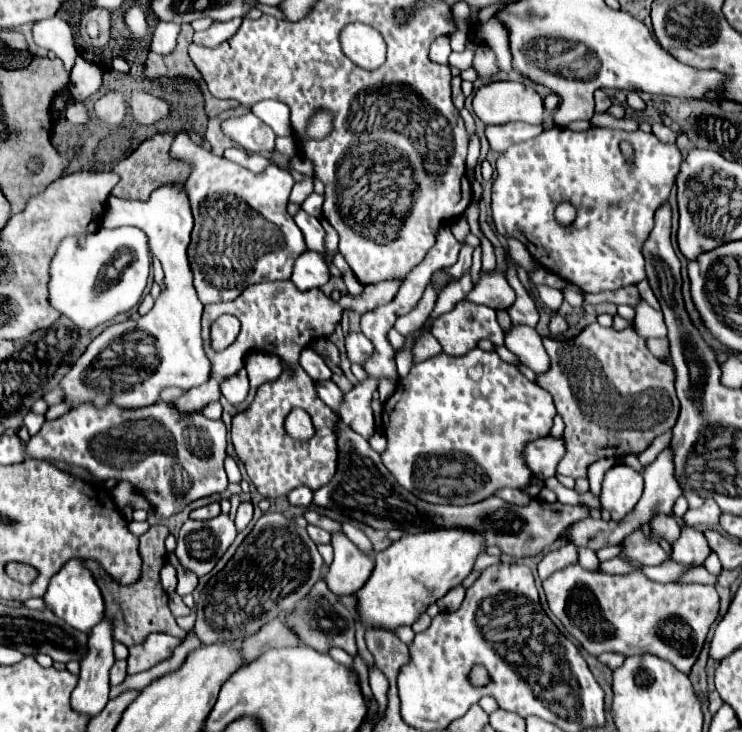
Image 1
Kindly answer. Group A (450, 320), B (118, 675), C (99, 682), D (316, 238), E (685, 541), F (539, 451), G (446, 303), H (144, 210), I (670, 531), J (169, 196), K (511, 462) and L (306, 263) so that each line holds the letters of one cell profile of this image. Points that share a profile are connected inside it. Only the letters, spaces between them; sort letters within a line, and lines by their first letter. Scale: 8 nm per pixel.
A
B
C
D
E
F
G
H J
I
K
L

